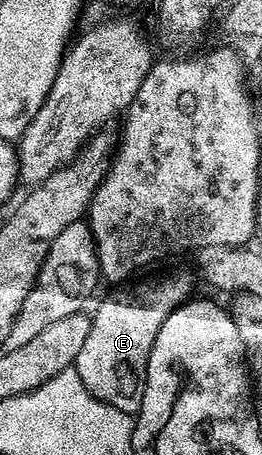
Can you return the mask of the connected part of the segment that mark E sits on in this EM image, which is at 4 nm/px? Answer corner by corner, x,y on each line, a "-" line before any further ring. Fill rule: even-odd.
169,275
166,279
161,279
158,283
149,283
146,287
133,287
128,289
121,289
118,295
113,295
110,299
105,299
97,307
97,312
92,312
92,325
90,327
89,336
87,341
83,345
83,349
79,353
75,362
75,370
81,374
81,379
85,383
85,387
89,392
97,399
103,400
105,403
109,403
115,409
119,409
123,413
127,413
132,416
134,413
141,410
141,402
143,401
143,393
145,392
145,374
147,373
147,365
149,364
149,358
151,357
151,349
155,345
155,337
159,337
159,329
163,325
163,321
167,321
167,317
171,317
171,313
175,308
180,307
182,303
186,302
194,294
193,291
193,279
189,275

